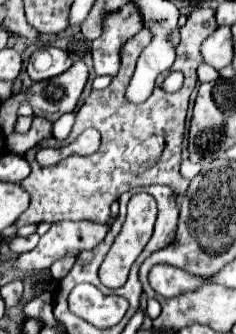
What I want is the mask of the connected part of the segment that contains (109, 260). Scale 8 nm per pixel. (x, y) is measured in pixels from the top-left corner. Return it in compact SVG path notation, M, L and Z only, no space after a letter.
M136 193L132 195L130 203L128 203L128 215L126 215L126 221L118 233L118 237L114 239L110 251L106 253L102 265L100 265L100 281L110 287L110 289L118 289L126 283L128 279L128 271L130 271L130 265L136 261L136 255L142 253L142 249L146 247L152 231L154 231L154 223L156 223L156 203L152 199L152 195L148 193Z

